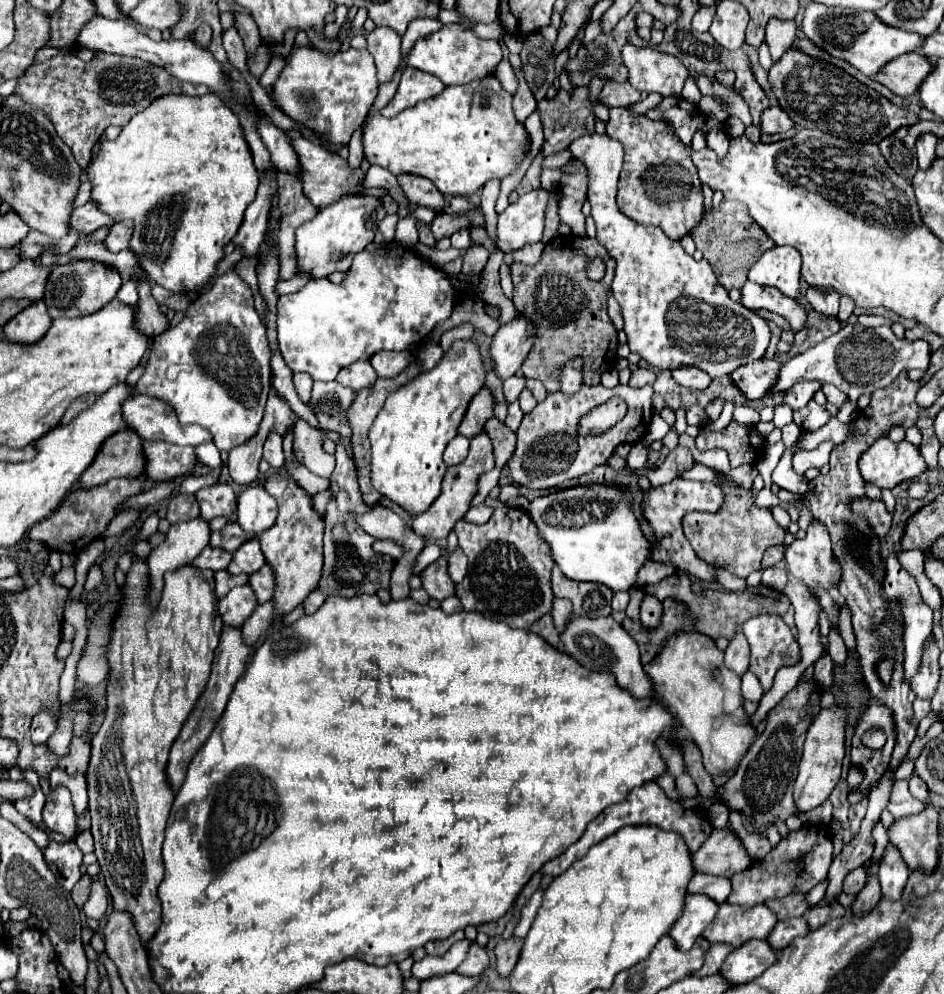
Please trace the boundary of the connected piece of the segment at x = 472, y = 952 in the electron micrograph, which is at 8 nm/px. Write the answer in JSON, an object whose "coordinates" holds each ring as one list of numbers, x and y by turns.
{"coordinates":[[471,943,465,961,457,967,457,973,463,973,467,977,477,977,487,965,489,965,489,957,487,957,485,949,479,947,477,943]]}

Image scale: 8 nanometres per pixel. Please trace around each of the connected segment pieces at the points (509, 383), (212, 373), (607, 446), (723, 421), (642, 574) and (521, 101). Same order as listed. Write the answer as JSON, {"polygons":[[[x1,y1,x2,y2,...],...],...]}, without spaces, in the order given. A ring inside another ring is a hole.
{"polygons":[[[509,377,503,381,503,395,505,395,507,403,517,401,523,385,525,385,525,377]],[[227,271,221,277,217,277,209,291,201,293,187,307,185,317,175,327,167,329,165,333,153,339,145,373,137,381,135,391,167,401,175,409,183,425,197,423,209,429,215,447,219,451,229,451,241,445,243,441,255,437,259,429,271,385,269,357,271,351,265,337,265,325,261,323,257,309,253,305,253,291,235,271]],[[621,383,613,389,607,389,603,385,595,385,595,387,581,385,581,389,573,395,565,395,561,391,547,395,545,401,537,403,537,407,531,413,523,415,523,421,517,429,515,453,507,461,511,479,519,487,553,489,553,487,559,487,567,479,581,477,581,475,589,473,593,467,603,465,613,455,617,445,621,445,621,443,633,445,633,443,639,443,647,435,647,431,651,427,651,417,653,417,651,395,653,395,651,385,633,389,633,387,621,385],[615,395,627,403,627,415,621,421,621,425,617,424,612,427,612,430,601,435,588,437,577,435,579,419,585,413,589,413,593,407,605,403,609,397,615,397],[555,435,567,435,571,439,547,439,547,437,555,437]],[[733,401,726,402,719,418,713,423,708,422,705,427,710,429,711,431,721,431,732,420,732,414,734,409,735,404,733,403]],[[649,561,645,563,639,573,637,573,637,587,645,587,645,585,655,585,657,581,669,577,677,573,677,567,673,567,673,563,655,563,655,561]],[[513,69,513,73,515,73,517,83,519,83,519,85,517,85,517,91,515,91,515,95,513,95,513,109,515,109,517,121,521,121,521,125,523,125,525,119,535,111,537,101,535,101,535,97,533,97,533,91,529,89,523,73,521,73,519,69]]]}

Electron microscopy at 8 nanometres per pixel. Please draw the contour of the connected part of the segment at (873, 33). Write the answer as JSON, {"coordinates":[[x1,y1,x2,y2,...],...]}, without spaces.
{"coordinates":[[807,3,801,31,805,37,809,37,819,49,827,51,829,55,847,61,863,75,877,73,885,63,889,63,893,57,899,57,903,53,917,51,923,43,923,37,917,33,907,33,903,29,893,29,885,23,881,23,871,11,857,11,857,9,835,9,819,3]]}

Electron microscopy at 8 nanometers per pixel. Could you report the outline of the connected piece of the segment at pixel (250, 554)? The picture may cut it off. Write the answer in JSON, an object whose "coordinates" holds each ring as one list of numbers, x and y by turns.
{"coordinates":[[249,539,245,541,235,553,233,553,233,559,227,567,229,573,233,575,239,575,239,573,255,573,257,569,261,569,265,565,265,557,261,553,261,547,259,547,259,541,257,539]]}

